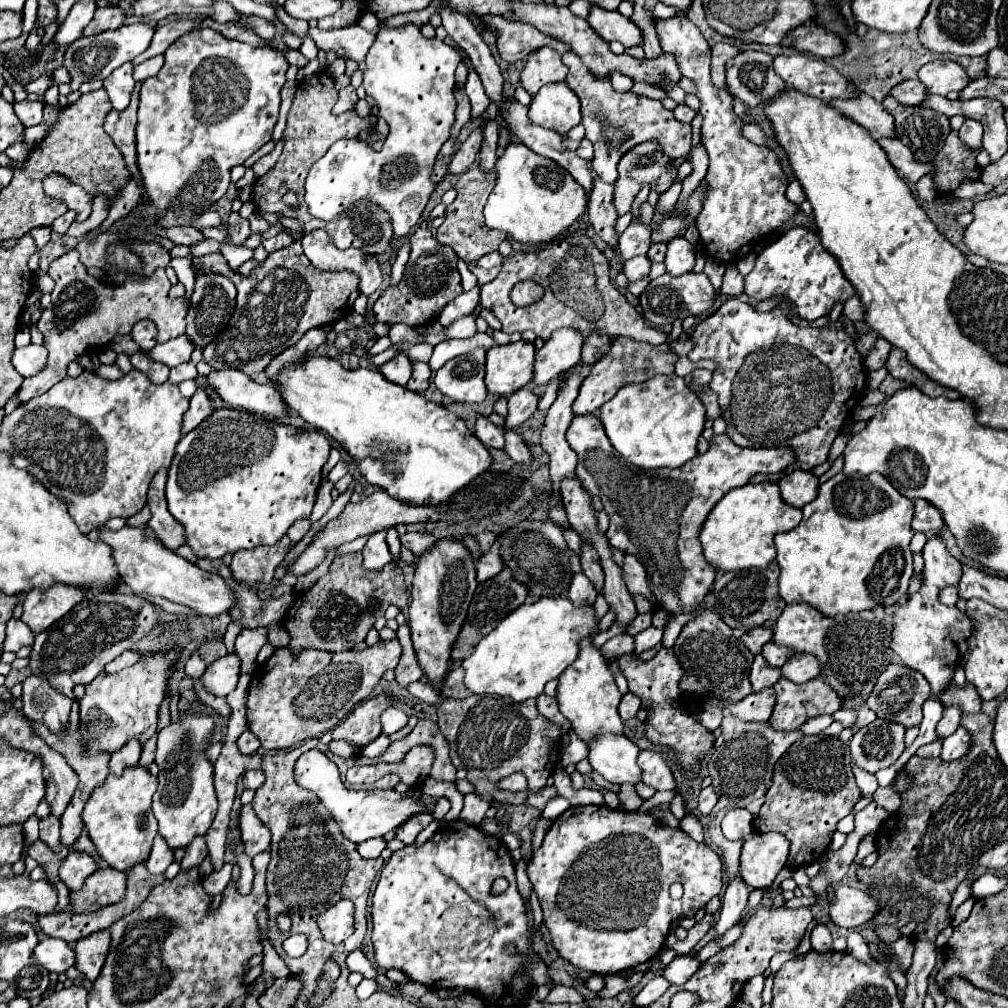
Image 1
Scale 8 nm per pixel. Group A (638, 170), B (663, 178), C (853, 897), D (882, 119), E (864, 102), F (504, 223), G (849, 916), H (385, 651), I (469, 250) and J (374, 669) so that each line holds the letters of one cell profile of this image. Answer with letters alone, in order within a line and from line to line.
A B
C G
D E
F
H J
I

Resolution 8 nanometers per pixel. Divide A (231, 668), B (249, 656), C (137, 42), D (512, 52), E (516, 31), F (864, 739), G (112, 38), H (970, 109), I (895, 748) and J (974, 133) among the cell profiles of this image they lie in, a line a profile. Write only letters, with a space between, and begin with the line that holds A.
A
B
C G
D E
F I
H
J

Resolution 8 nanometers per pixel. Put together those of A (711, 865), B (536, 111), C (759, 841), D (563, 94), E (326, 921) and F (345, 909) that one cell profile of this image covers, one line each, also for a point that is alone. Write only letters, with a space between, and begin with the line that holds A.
A
B D
C
E F

